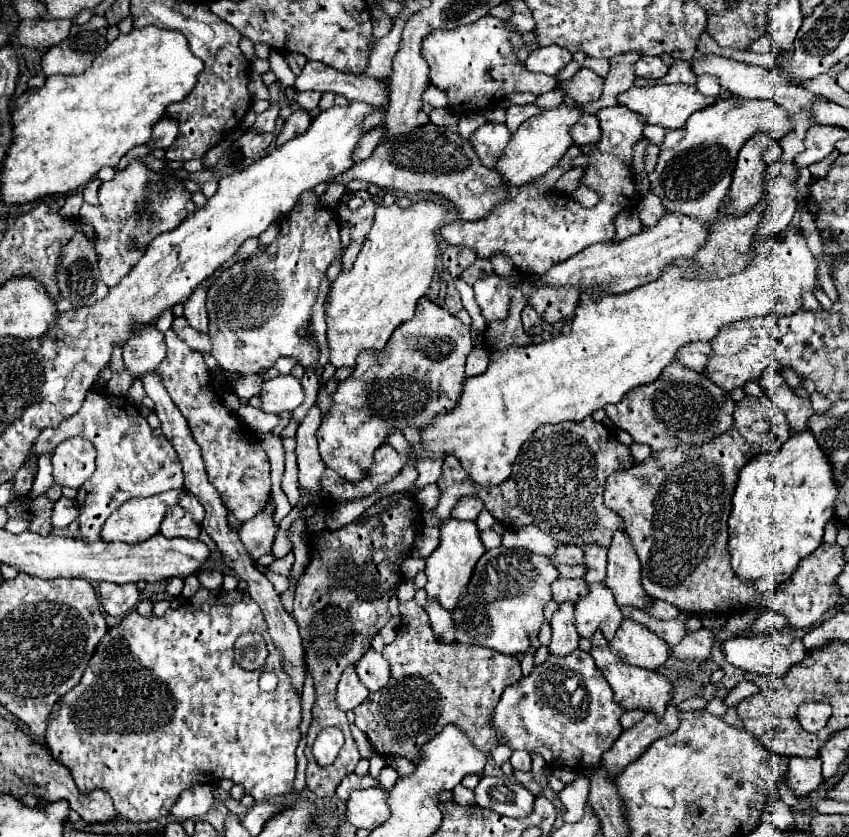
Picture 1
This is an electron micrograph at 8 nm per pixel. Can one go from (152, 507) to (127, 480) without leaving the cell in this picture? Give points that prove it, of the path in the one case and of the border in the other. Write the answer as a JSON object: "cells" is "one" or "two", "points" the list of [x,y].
{"cells":"two","points":[[101,540],[100,535],[108,517],[129,500],[133,500],[133,498],[148,498],[158,493],[183,488]]}

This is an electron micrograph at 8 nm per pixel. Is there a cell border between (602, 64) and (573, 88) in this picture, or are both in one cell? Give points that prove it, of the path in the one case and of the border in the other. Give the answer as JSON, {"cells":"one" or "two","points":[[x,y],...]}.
{"cells":"two","points":[[583,68],[591,69],[592,71],[594,71],[594,73],[596,73],[596,75],[599,75],[600,77],[604,78]]}

